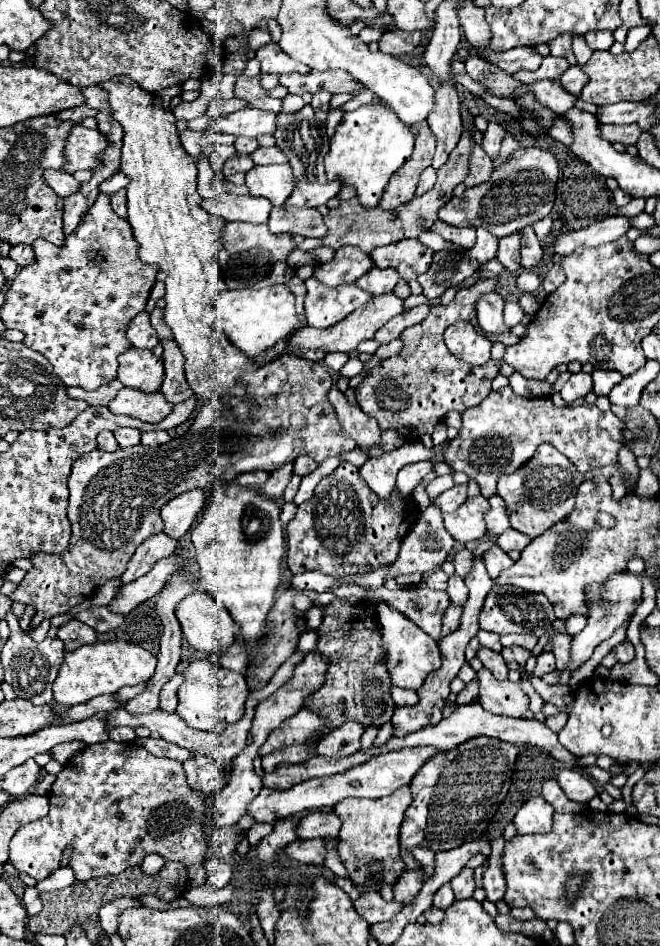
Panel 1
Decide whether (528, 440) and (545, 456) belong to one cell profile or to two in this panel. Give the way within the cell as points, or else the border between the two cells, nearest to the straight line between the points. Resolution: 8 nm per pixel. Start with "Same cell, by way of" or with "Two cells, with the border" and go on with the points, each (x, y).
Two cells, with the border (525, 464), (535, 455), (537, 448), (544, 443), (552, 444), (552, 447), (555, 447), (557, 450), (559, 450), (561, 454), (564, 454), (565, 456)

